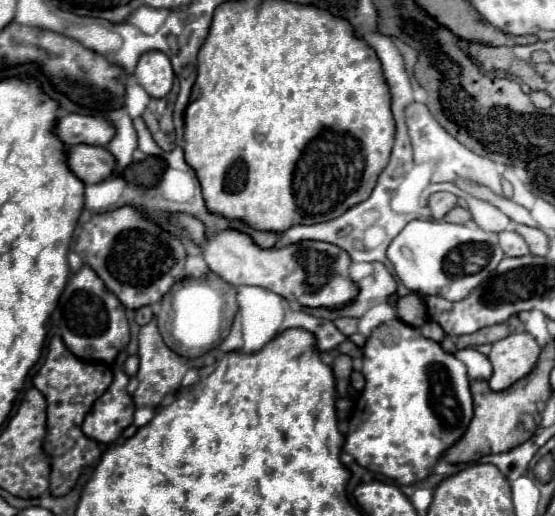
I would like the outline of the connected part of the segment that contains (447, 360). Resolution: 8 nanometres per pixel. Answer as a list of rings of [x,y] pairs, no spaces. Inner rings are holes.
[[[399,319],[379,325],[363,347],[365,389],[357,401],[357,409],[349,421],[349,433],[343,451],[353,455],[355,461],[373,471],[395,479],[399,485],[413,485],[427,479],[433,467],[467,431],[473,419],[473,397],[469,391],[469,377],[465,365],[451,353],[443,351],[437,341],[431,341],[405,325]]]

